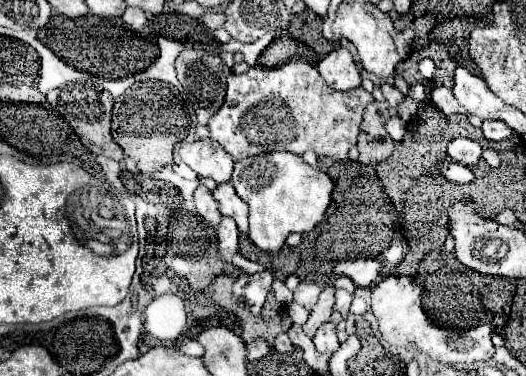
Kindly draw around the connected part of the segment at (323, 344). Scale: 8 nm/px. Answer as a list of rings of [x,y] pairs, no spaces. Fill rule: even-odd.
[[[331,322],[323,324],[323,326],[321,326],[321,330],[317,330],[317,334],[315,334],[313,342],[315,342],[317,352],[329,352],[329,354],[337,352],[337,350],[339,350],[339,346],[341,346],[341,344],[339,344],[339,340],[337,340],[337,334],[335,334],[335,326],[333,326]]]

